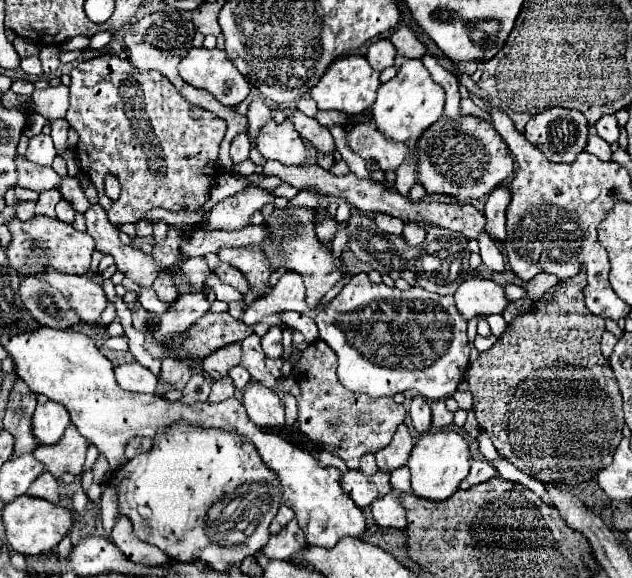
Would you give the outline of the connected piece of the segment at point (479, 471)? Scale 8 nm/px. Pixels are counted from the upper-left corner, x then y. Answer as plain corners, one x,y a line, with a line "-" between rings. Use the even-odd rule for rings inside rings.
474,460
472,468
470,468
470,474
460,482
460,488
472,488
476,484
482,484
482,482
494,478
494,476
496,476
496,468
492,464

